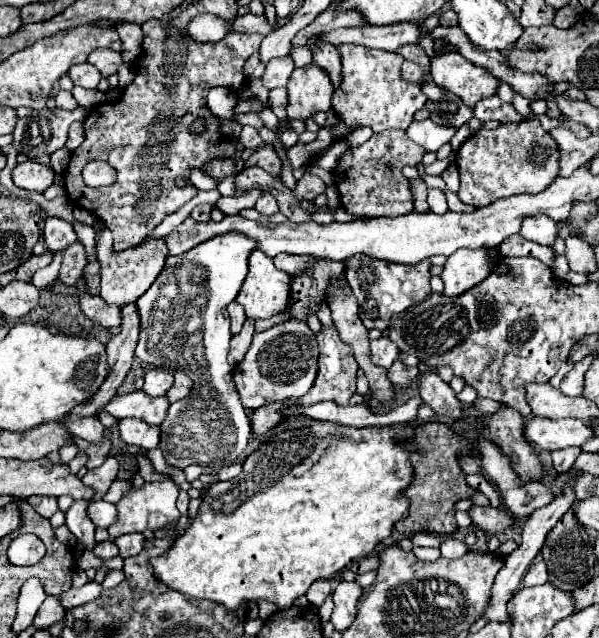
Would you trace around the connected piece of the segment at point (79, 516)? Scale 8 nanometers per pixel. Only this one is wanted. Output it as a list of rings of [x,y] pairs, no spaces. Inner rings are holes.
[[[75,500],[71,504],[71,508],[65,512],[65,516],[67,516],[65,526],[75,534],[75,538],[79,542],[85,542],[87,550],[93,550],[95,548],[95,538],[93,538],[95,526],[93,526],[93,522],[87,516],[89,502],[91,500]]]

